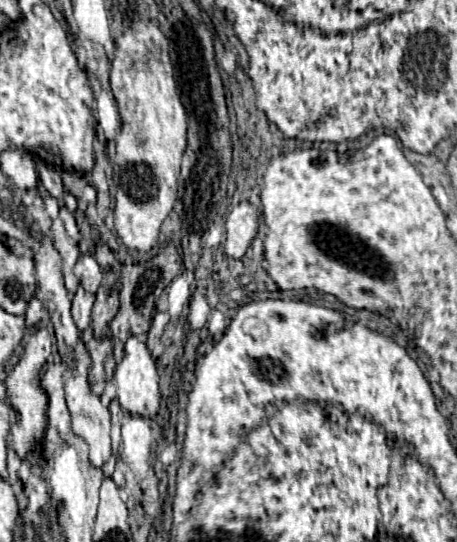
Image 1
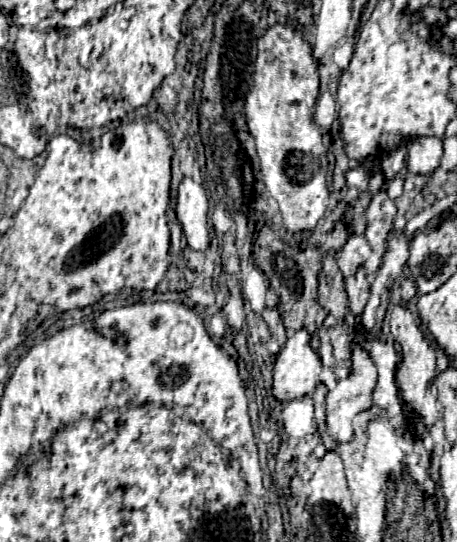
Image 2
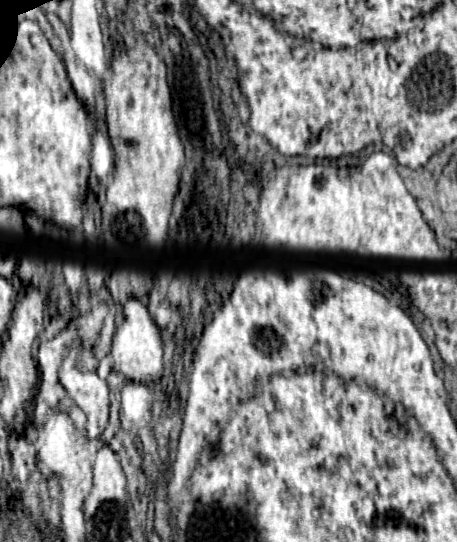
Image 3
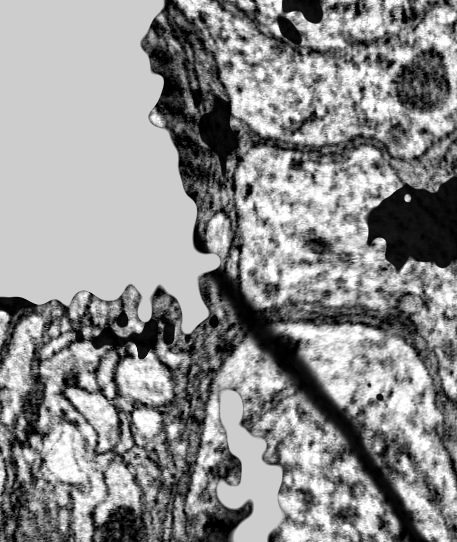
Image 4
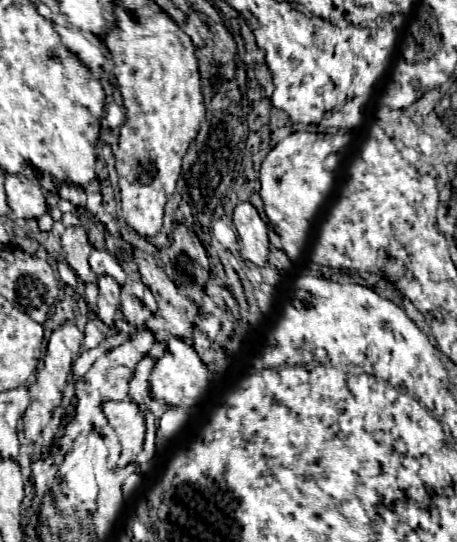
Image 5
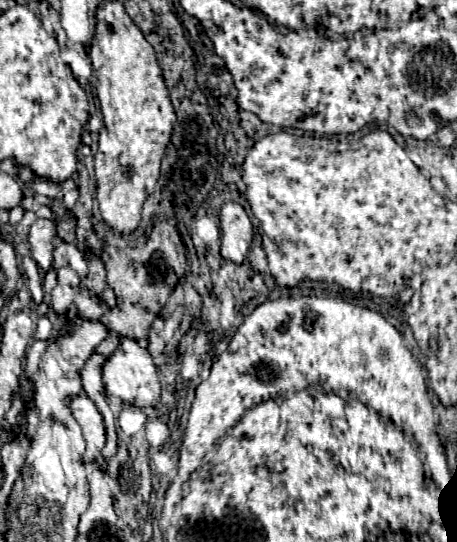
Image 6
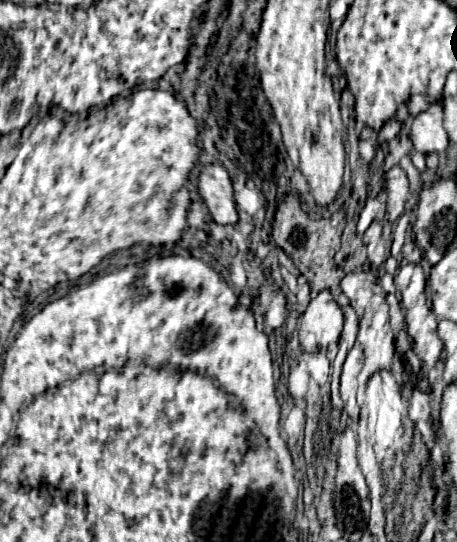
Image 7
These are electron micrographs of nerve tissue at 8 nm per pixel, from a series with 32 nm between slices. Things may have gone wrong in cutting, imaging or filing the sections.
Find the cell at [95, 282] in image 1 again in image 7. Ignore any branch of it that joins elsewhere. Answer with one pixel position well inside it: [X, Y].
[374, 209]

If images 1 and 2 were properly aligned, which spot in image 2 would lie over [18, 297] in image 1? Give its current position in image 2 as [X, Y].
[425, 275]

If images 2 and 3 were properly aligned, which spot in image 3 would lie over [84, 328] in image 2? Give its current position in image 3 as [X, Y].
[352, 288]

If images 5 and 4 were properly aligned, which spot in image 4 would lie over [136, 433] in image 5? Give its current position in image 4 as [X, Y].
[110, 424]

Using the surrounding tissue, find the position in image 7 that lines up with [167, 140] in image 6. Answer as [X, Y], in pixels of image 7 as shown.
[267, 99]

